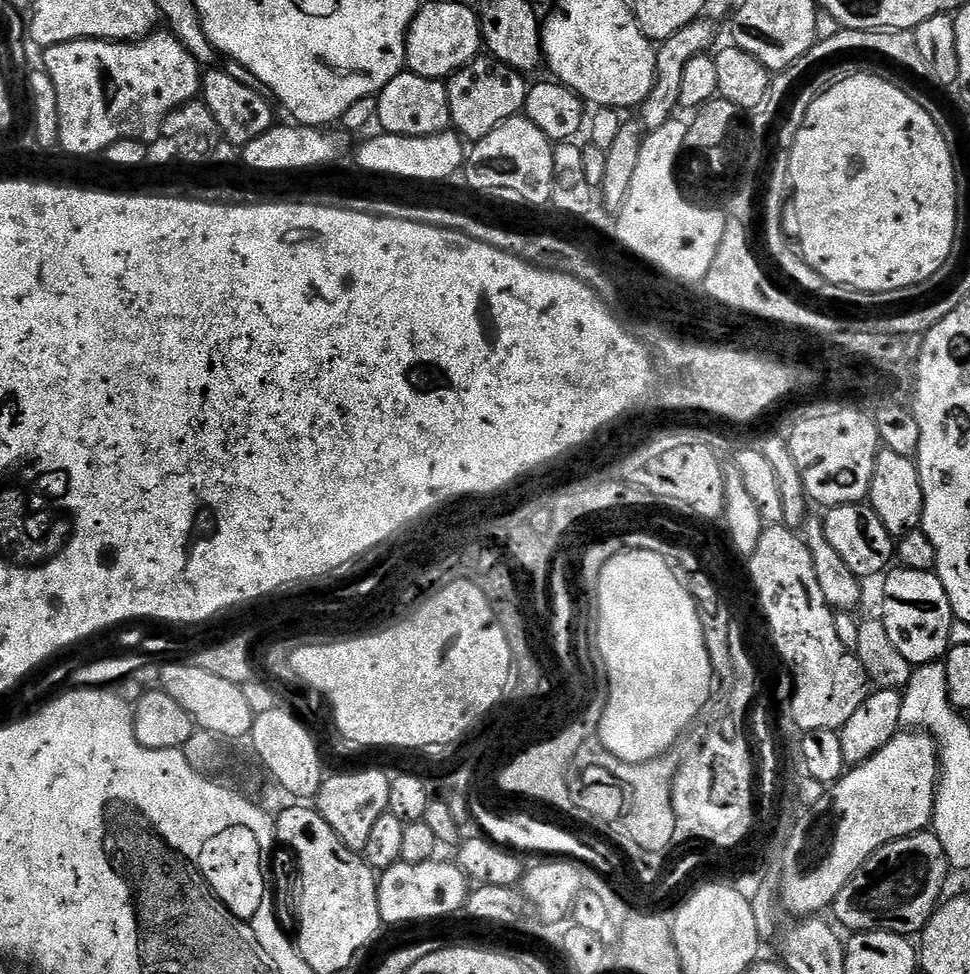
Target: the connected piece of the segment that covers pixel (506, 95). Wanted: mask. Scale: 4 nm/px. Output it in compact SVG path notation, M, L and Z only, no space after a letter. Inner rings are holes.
M481 54L466 66L459 68L448 77L448 97L450 98L451 127L465 141L475 142L486 138L504 120L523 113L524 103L530 87L525 73L506 66L490 54Z

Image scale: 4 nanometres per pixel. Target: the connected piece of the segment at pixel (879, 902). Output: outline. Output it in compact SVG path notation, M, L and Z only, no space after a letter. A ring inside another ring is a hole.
M925 830L892 840L870 854L854 878L842 886L836 901L830 905L831 911L836 911L835 923L840 928L849 928L847 931L852 934L897 932L907 937L919 934L941 903L942 886L949 870L942 842L938 842L935 832Z

